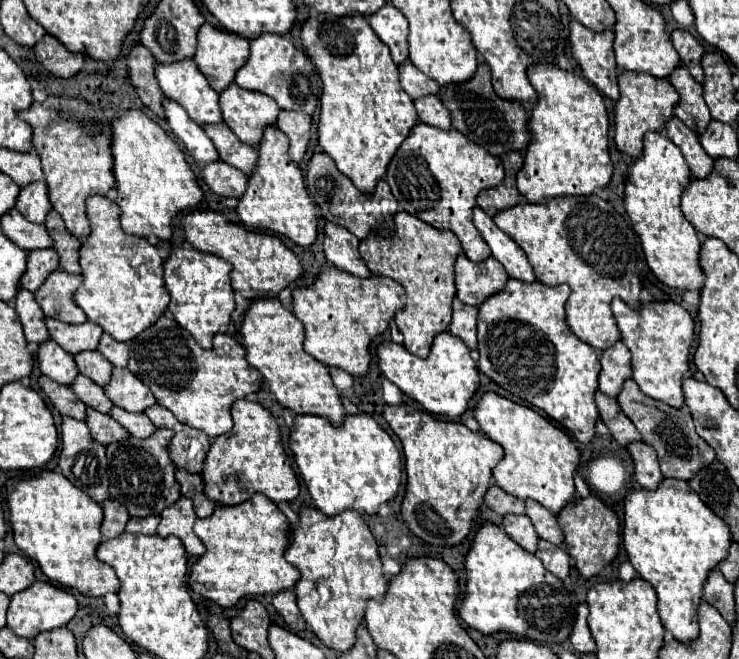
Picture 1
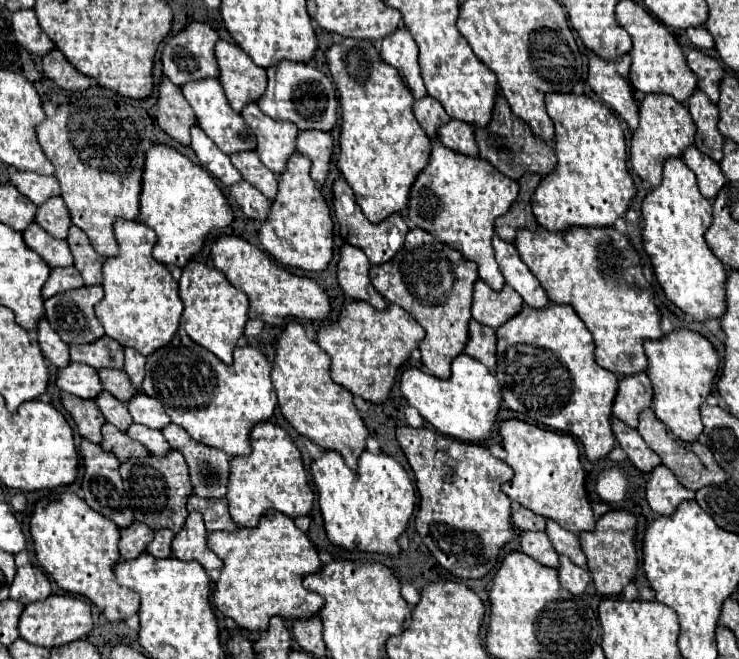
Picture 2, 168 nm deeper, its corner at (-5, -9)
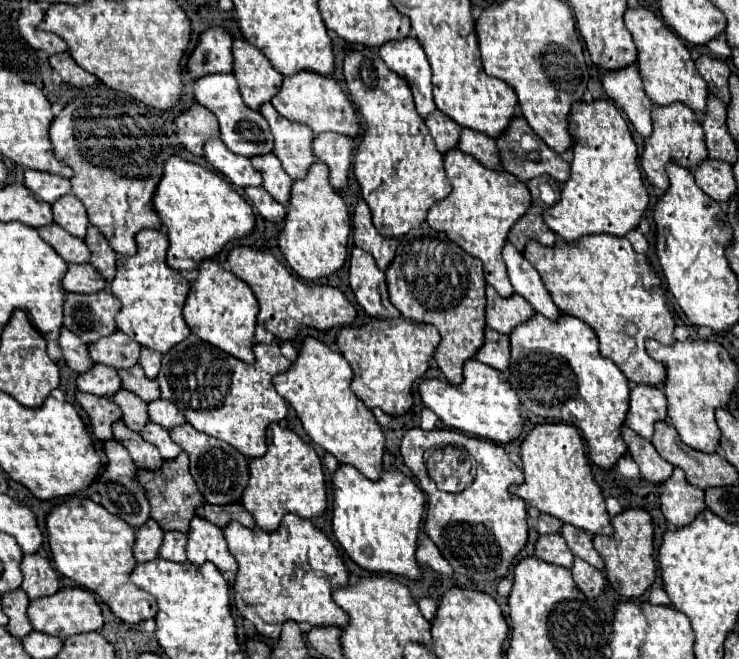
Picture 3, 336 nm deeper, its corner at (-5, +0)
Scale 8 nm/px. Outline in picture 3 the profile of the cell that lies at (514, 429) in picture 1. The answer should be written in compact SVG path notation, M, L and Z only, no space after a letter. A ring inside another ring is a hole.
M535 425L521 445L521 459L525 483L513 485L513 495L521 497L525 503L539 509L541 513L549 513L561 519L563 523L575 525L591 535L613 535L611 517L605 507L605 497L593 479L583 439L573 425Z

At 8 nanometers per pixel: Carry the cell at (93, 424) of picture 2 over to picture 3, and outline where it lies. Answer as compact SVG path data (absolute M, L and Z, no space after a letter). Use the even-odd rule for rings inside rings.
M81 391L77 393L77 401L87 411L95 437L101 441L113 439L111 427L115 421L121 419L121 409L115 405L115 401L105 399L105 397L97 397L91 393L81 393Z

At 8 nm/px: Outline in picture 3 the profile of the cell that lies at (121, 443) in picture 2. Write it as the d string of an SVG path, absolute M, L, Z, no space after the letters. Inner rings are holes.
M117 421L113 425L115 441L119 441L133 457L139 469L159 469L163 465L163 457L157 453L155 445L149 445L139 433L127 429L123 421Z

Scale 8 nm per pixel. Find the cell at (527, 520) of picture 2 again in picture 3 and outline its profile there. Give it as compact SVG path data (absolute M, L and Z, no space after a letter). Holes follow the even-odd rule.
M545 513L539 515L539 521L535 525L535 529L539 531L539 535L549 535L549 533L555 535L555 533L561 533L561 527L563 527L563 523L557 517L545 515Z

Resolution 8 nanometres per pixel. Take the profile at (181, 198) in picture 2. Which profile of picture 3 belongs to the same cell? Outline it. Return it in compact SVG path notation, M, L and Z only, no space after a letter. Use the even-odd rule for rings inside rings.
M177 155L169 157L165 163L165 173L155 191L153 205L167 229L167 265L175 271L199 269L201 261L219 255L227 243L249 237L255 231L255 213L251 205L233 191L225 179Z

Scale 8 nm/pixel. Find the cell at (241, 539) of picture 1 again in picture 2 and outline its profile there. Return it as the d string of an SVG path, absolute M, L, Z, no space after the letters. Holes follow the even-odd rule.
M269 510L255 528L211 532L207 546L223 560L219 580L213 586L213 604L241 628L265 630L271 616L309 618L323 606L323 598L301 584L305 574L321 568L321 560L305 532L293 524L293 518Z

